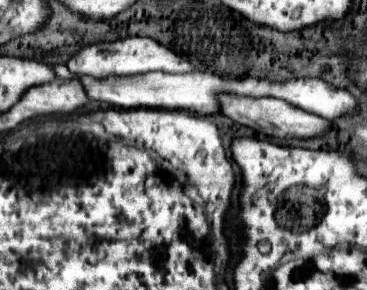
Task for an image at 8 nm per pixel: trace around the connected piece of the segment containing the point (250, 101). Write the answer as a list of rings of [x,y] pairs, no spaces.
[[[220,92],[218,94],[218,104],[220,104],[220,114],[232,118],[234,122],[248,126],[256,132],[262,132],[266,136],[274,136],[274,138],[310,138],[310,136],[318,136],[326,130],[330,130],[330,122],[300,110],[280,98],[252,98],[252,96],[240,96],[240,94],[232,94],[232,92]]]

